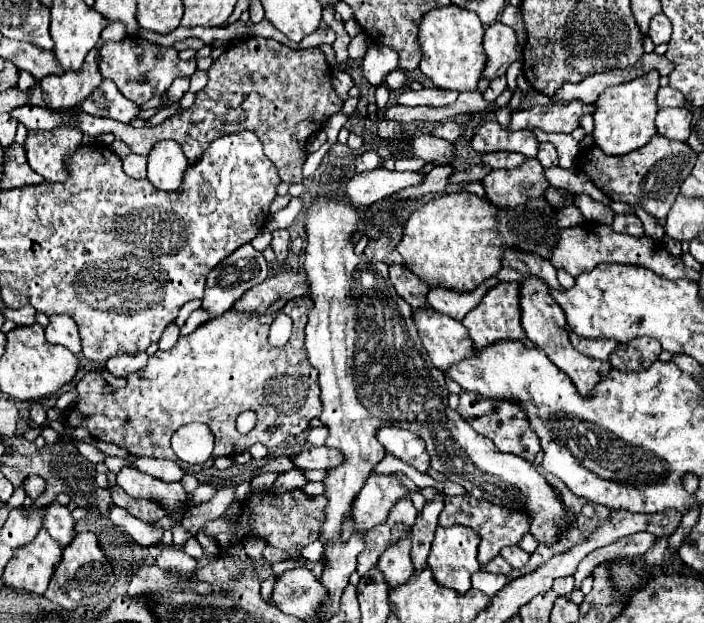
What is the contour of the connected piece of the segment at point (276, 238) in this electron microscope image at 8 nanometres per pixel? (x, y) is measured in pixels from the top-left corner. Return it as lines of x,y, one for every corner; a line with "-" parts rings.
279,229
279,231
273,231
273,241
271,241
271,247
275,251
275,257
279,263
283,263
287,259
287,251
289,251
289,241
291,241
291,235
287,229

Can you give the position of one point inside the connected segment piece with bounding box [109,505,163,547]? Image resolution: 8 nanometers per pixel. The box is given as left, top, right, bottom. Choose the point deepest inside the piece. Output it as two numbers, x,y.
146,534

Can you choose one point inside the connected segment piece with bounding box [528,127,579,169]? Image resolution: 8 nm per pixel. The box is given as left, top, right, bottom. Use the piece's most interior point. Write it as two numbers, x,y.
567,148

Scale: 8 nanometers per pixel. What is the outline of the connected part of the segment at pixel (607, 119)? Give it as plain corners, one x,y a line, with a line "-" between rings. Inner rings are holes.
649,71
629,83
609,87
601,93
593,113
593,119
595,119
593,137
595,137
595,143
607,155
627,155
635,149
641,149
657,133
655,129
655,115
659,111
655,103
657,89
659,89
659,73

